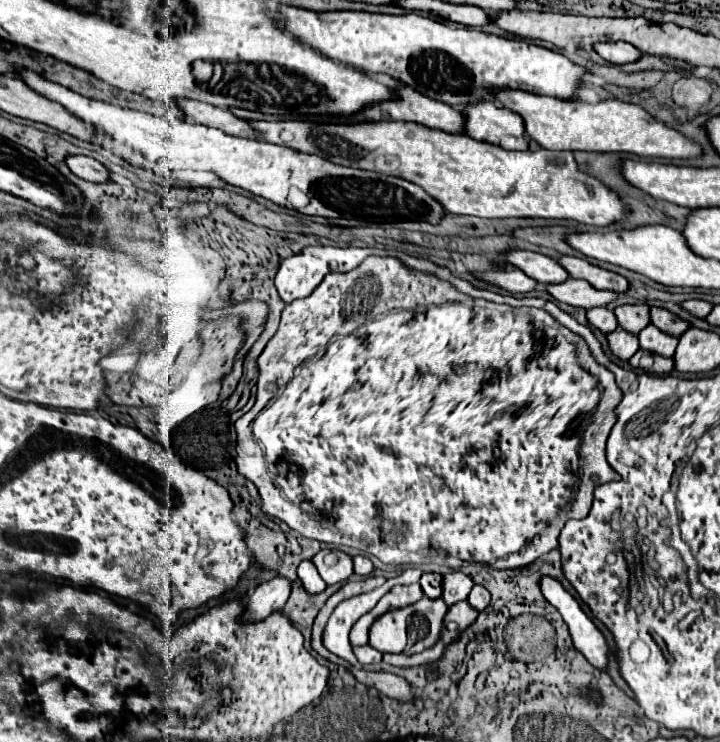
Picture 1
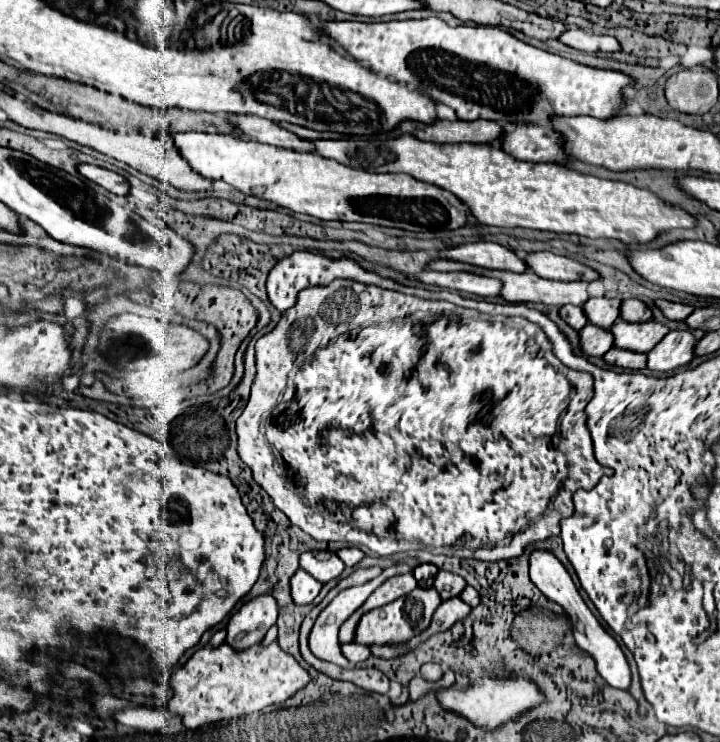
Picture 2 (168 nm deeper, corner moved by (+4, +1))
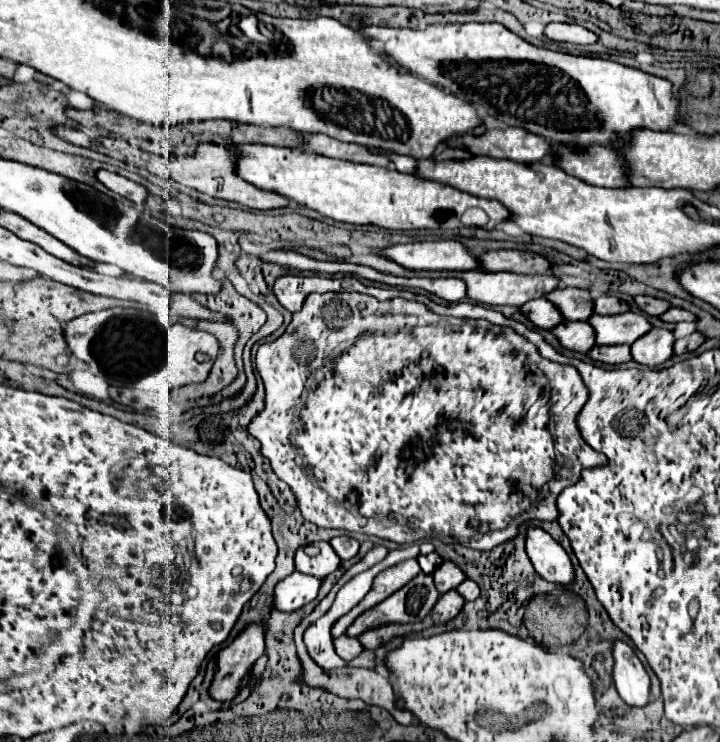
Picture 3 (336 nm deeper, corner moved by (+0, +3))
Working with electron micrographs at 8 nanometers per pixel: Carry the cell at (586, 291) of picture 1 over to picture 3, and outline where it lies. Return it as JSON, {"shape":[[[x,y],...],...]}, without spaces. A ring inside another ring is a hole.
{"shape":[[[464,270],[464,272],[436,272],[436,276],[452,276],[452,278],[460,278],[466,284],[466,296],[474,302],[480,304],[488,304],[488,306],[500,306],[500,304],[508,304],[508,306],[522,306],[524,302],[532,300],[532,298],[542,298],[548,292],[552,292],[560,280],[550,276],[550,274],[530,274],[530,276],[520,276],[520,274],[512,274],[512,272],[482,272],[482,270]]]}

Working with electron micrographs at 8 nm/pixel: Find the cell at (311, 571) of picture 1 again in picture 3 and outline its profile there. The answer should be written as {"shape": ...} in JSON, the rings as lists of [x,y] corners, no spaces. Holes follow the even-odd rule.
{"shape":[[[292,572],[284,580],[276,584],[274,590],[274,608],[280,612],[300,610],[304,604],[312,602],[318,596],[320,580],[312,576],[304,576],[300,572]]]}

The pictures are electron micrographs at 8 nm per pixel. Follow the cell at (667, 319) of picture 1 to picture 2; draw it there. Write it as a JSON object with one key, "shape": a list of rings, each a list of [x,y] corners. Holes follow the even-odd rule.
{"shape":[[[630,298],[630,300],[622,302],[622,320],[626,320],[626,322],[648,322],[648,320],[654,320],[654,316],[652,316],[652,310],[642,300]]]}

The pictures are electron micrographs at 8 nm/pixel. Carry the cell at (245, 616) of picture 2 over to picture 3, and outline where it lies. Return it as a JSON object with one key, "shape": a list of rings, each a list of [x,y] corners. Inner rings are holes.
{"shape":[[[250,624],[230,646],[218,652],[214,678],[208,688],[210,698],[222,704],[232,702],[242,690],[242,680],[248,678],[248,670],[262,654],[264,628],[260,624]]]}

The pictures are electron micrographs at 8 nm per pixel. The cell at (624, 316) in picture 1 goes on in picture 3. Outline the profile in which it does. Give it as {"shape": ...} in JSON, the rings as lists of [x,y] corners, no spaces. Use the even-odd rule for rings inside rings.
{"shape":[[[560,286],[560,290],[548,294],[548,300],[558,306],[564,320],[588,320],[592,316],[592,298],[588,290]]]}

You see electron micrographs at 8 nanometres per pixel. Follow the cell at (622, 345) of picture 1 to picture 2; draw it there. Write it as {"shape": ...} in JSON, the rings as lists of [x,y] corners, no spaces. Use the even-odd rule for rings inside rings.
{"shape":[[[588,324],[586,328],[580,330],[580,336],[582,336],[582,350],[590,356],[604,356],[604,352],[614,348],[610,330]]]}

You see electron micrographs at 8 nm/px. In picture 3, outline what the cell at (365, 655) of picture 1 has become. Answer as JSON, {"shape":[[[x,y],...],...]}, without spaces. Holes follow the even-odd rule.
{"shape":[[[340,636],[340,638],[334,638],[334,646],[336,646],[336,654],[350,662],[352,658],[356,658],[364,648],[362,644],[356,640],[356,638],[350,638],[350,636]]]}

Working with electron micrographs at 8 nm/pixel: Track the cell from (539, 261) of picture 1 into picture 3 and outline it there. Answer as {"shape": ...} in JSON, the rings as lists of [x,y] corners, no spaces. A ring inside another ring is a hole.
{"shape":[[[456,240],[392,244],[378,252],[380,256],[408,270],[476,270],[476,256]]]}

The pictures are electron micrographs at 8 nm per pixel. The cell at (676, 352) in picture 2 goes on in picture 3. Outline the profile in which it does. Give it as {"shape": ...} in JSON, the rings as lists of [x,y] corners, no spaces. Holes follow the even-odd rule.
{"shape":[[[652,328],[648,330],[648,334],[644,334],[644,338],[638,338],[630,346],[630,354],[634,362],[654,368],[672,358],[672,344],[674,336],[670,330]]]}

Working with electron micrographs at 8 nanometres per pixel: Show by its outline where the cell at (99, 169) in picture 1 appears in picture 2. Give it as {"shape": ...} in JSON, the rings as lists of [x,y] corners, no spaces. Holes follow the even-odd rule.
{"shape":[[[78,164],[78,172],[80,172],[82,176],[86,176],[88,180],[96,182],[98,186],[106,188],[108,192],[114,192],[114,194],[118,194],[118,196],[128,194],[130,184],[128,184],[126,178],[120,176],[118,172],[112,172],[112,170],[94,166],[94,164]]]}

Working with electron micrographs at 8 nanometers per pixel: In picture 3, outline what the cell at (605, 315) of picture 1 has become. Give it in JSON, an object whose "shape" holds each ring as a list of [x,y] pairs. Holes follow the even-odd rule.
{"shape":[[[536,298],[532,302],[526,302],[522,308],[520,308],[522,314],[528,316],[528,320],[538,326],[538,328],[554,328],[556,324],[560,324],[564,318],[562,314],[556,310],[556,306],[552,302],[548,302],[546,298]]]}

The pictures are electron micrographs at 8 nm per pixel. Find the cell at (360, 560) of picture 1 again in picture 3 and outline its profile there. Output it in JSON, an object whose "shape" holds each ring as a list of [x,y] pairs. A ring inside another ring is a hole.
{"shape":[[[336,536],[330,540],[334,552],[340,556],[340,560],[350,560],[352,556],[356,556],[358,552],[358,540],[350,538],[350,536]]]}

